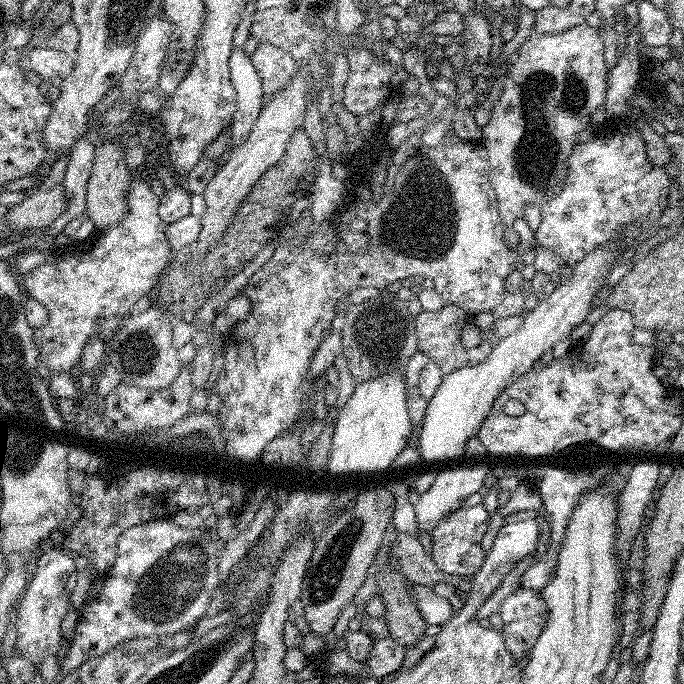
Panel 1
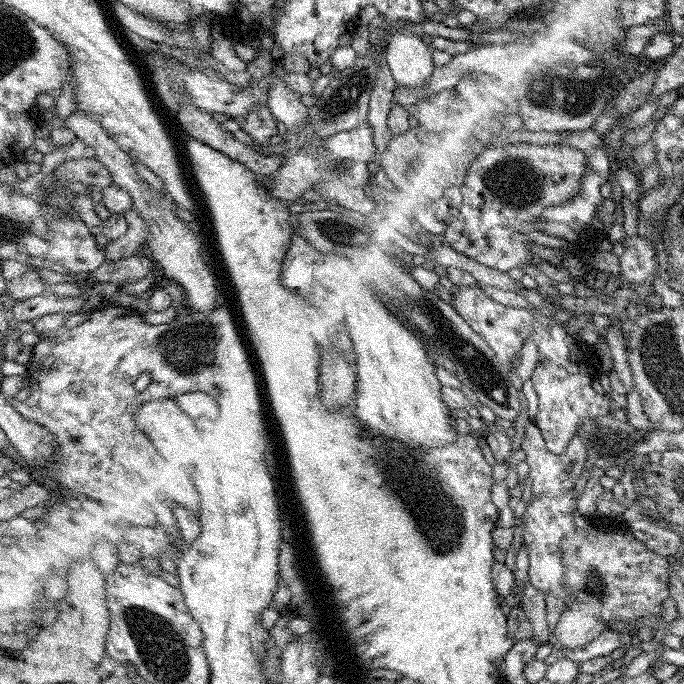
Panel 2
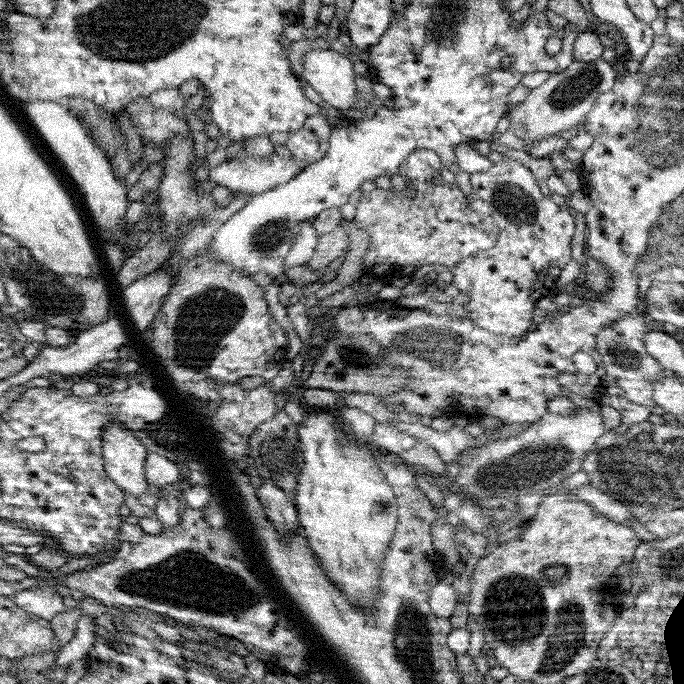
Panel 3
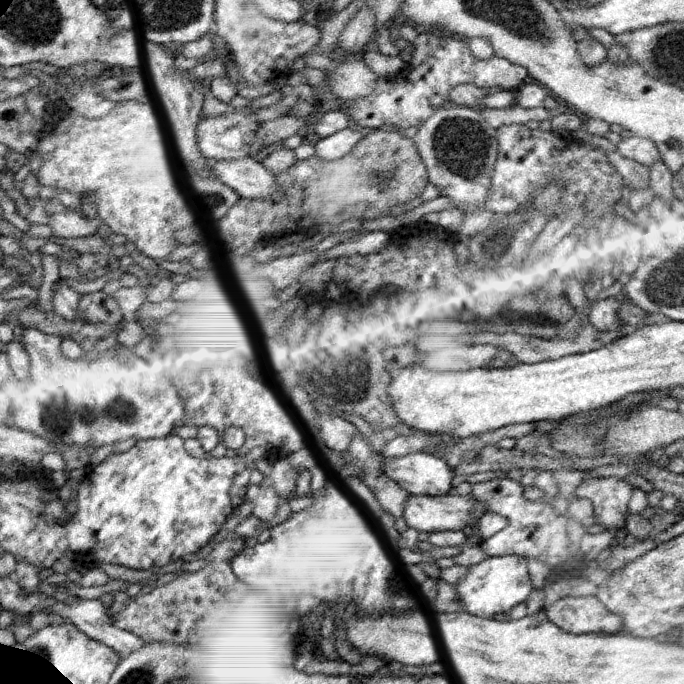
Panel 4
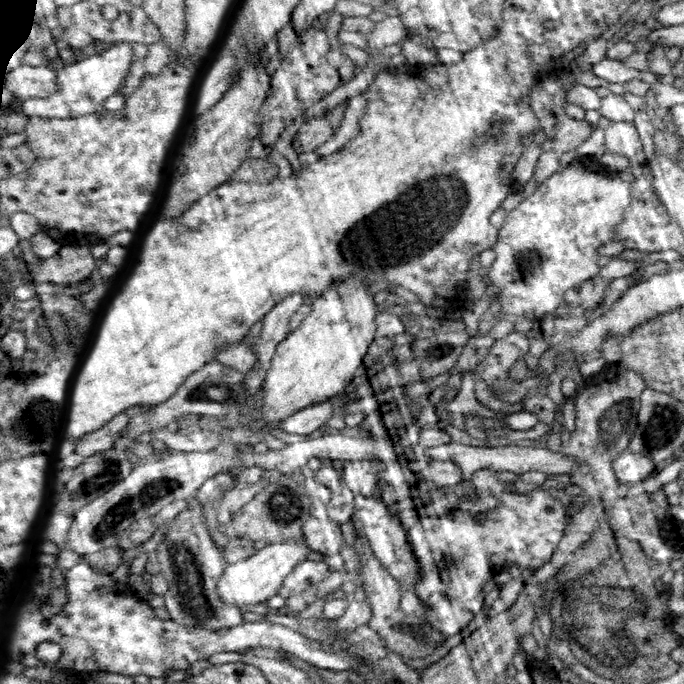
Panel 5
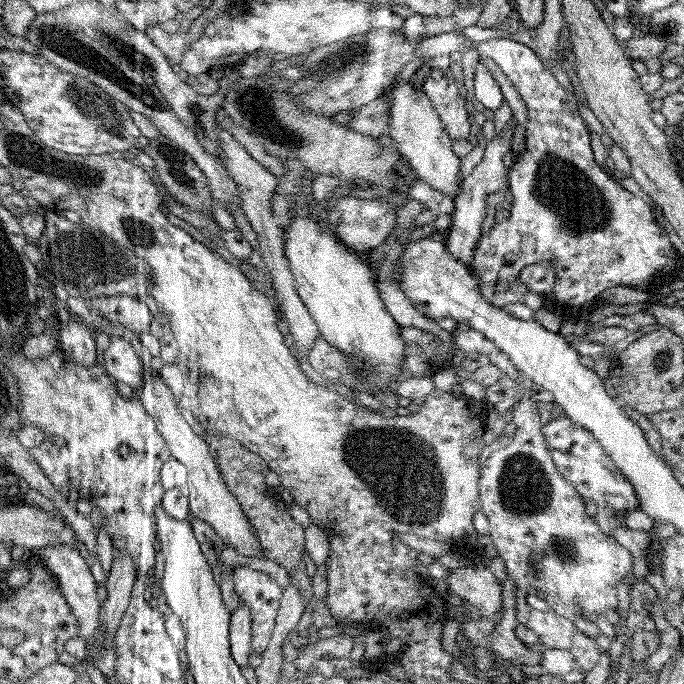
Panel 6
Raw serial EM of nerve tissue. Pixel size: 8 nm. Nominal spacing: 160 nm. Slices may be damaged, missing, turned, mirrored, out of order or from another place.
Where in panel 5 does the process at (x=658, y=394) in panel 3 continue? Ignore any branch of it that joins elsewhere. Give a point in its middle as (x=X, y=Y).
(x=633, y=468)

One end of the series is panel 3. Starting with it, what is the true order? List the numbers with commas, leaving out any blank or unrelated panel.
3, 2, 5, 6, 1, 4

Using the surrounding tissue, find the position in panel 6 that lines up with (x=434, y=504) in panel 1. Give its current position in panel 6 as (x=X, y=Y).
(x=418, y=143)

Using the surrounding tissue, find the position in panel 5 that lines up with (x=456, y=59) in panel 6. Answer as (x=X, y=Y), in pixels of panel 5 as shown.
(x=290, y=627)

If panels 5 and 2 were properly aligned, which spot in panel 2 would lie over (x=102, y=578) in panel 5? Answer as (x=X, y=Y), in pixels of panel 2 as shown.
(x=310, y=33)

